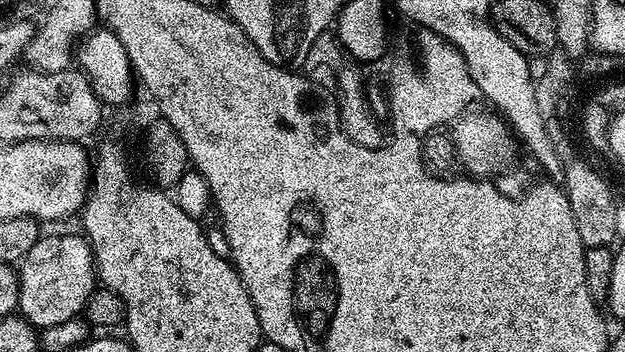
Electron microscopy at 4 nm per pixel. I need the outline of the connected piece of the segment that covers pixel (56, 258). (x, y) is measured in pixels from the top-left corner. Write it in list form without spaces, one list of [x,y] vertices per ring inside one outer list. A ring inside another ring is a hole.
[[[42,235],[19,264],[17,306],[20,315],[38,330],[54,328],[68,320],[76,320],[84,313],[85,304],[97,283],[93,251],[89,248],[89,242],[84,235]]]

